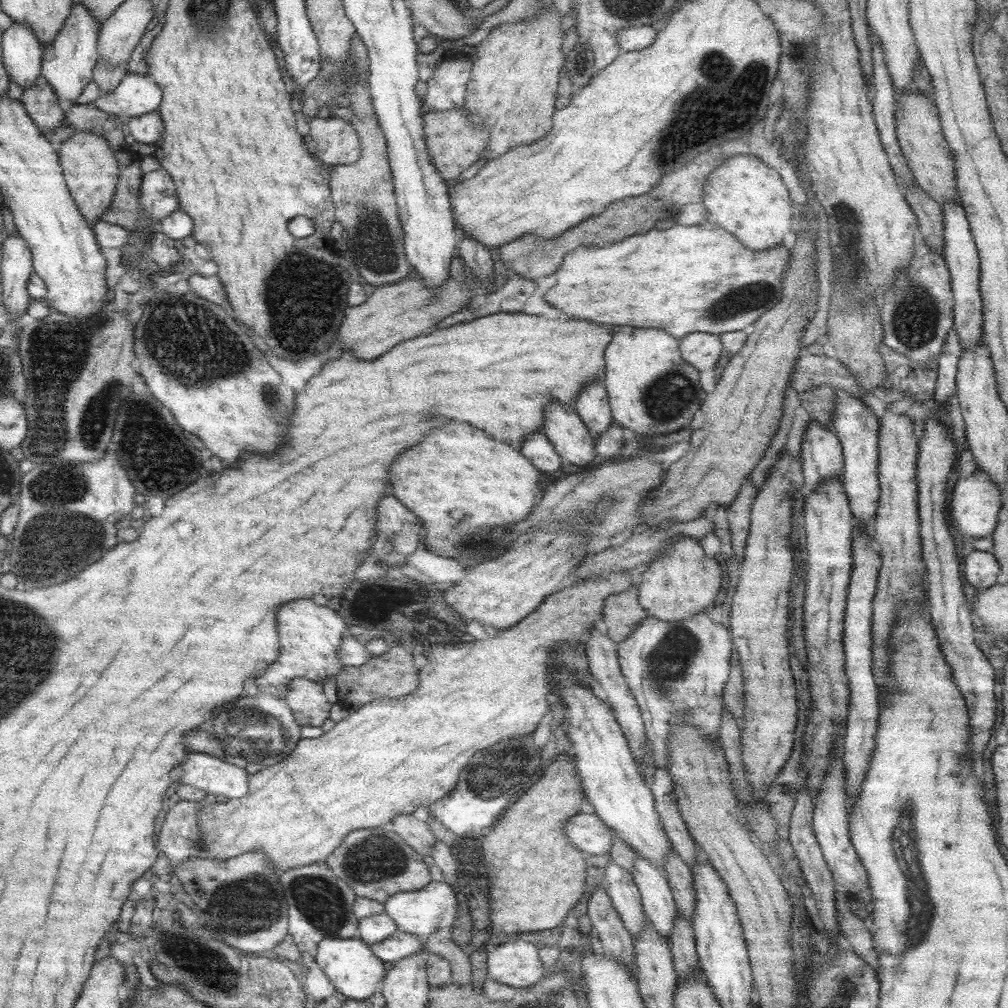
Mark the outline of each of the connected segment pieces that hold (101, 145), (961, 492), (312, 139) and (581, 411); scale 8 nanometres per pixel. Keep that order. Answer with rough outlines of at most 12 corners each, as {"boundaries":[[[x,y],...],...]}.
{"boundaries":[[[73,132],[55,152],[71,198],[93,224],[113,200],[107,140]],[[983,474],[957,480],[947,514],[955,540],[995,532],[999,490]],[[313,118],[303,138],[323,166],[351,166],[361,156],[355,128]],[[587,384],[575,406],[593,438],[613,426],[607,390]]]}

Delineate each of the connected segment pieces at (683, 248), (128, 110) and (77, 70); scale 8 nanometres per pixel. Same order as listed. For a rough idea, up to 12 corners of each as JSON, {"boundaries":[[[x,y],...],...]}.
{"boundaries":[[[709,222],[567,252],[543,300],[677,340],[779,302],[783,244]],[[127,72],[89,106],[131,120],[157,112],[163,92],[153,78]],[[73,4],[41,60],[59,104],[91,82],[99,22]]]}

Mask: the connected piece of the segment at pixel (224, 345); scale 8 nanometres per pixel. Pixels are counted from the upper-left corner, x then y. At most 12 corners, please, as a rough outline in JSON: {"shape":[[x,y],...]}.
{"shape":[[217,276],[145,304],[137,374],[225,466],[283,440],[295,390]]}

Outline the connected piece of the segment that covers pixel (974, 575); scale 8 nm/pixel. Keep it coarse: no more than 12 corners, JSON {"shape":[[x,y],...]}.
{"shape":[[971,552],[961,564],[973,590],[995,586],[999,564],[991,552]]}

